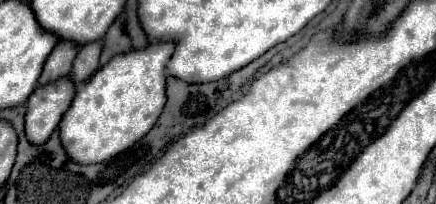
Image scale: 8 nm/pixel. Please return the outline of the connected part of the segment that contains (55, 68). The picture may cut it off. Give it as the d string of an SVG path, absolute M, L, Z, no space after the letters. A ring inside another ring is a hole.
M61 41L55 45L55 49L51 51L51 55L47 57L45 65L43 65L43 73L37 81L37 87L41 87L43 83L51 83L51 81L57 81L59 77L67 75L71 71L71 65L73 65L73 59L77 55L77 47L67 43L67 41Z

